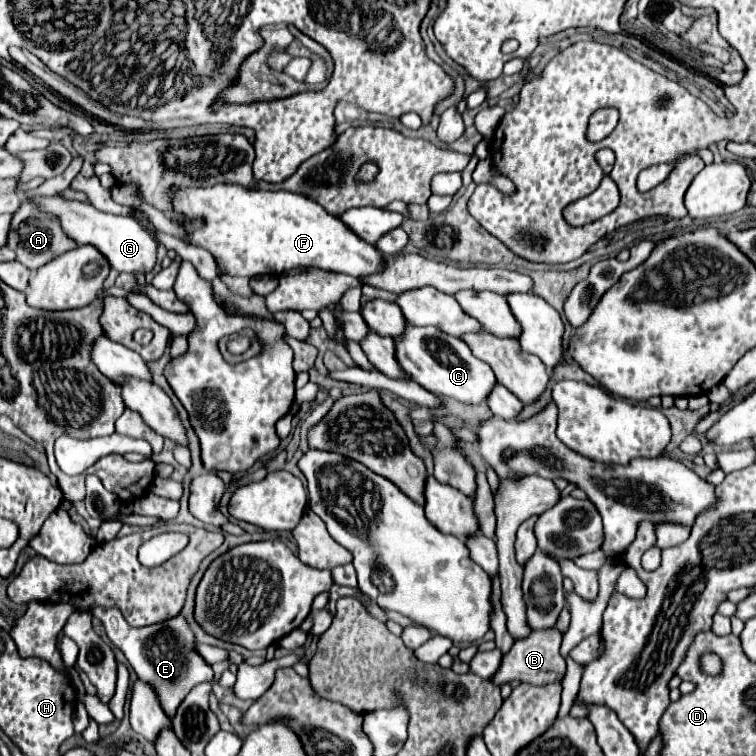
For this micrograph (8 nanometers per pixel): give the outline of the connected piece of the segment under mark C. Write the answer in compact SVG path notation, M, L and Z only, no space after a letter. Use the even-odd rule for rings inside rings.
M409 326L403 340L395 340L395 348L397 348L397 360L401 368L405 368L405 372L417 384L421 384L425 390L433 394L477 406L489 398L491 390L497 384L497 378L489 368L489 364L475 358L463 340L443 334L437 328ZM423 344L427 346L423 348Z

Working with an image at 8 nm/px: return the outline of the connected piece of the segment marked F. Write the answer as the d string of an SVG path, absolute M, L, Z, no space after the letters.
M217 184L213 188L183 188L173 192L177 212L187 218L203 218L205 224L189 234L195 246L207 248L219 268L233 276L279 276L297 266L315 266L355 278L379 274L385 258L377 246L361 240L337 216L327 214L315 200L295 192L257 192L237 184Z

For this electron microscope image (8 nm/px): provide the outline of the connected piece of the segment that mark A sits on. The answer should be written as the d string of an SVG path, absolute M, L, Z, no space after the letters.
M23 200L19 210L13 214L11 218L11 226L9 226L9 234L7 234L7 246L11 250L15 250L17 260L27 266L29 270L37 270L43 264L47 264L49 260L61 256L67 250L77 248L77 242L71 240L69 236L65 236L59 220L55 214L43 212L35 202L31 200Z

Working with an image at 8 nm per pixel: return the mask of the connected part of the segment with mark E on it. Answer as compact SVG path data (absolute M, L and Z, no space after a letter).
M93 608L91 614L101 620L109 640L125 654L137 676L155 690L161 708L169 718L175 716L179 704L185 700L193 686L201 682L213 682L213 668L195 650L197 640L183 614L177 614L161 624L151 624L145 628L127 626L125 618L117 608Z

